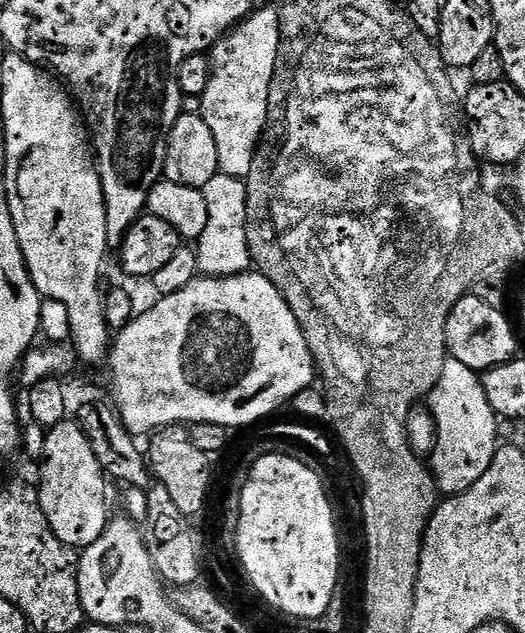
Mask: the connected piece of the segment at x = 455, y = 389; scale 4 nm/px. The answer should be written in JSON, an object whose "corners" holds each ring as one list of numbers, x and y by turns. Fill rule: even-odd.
{"corners":[[448,357,445,361,442,377,428,396,431,416,442,415,442,423,434,427,435,441,446,455,450,455,450,463,454,463,454,475,450,475,450,487,458,487,462,493,480,479,490,468,492,458,492,438,496,435,498,417,487,396,481,376,470,366],[446,415,450,415,450,423,446,423],[441,439,446,439,442,443]]}

